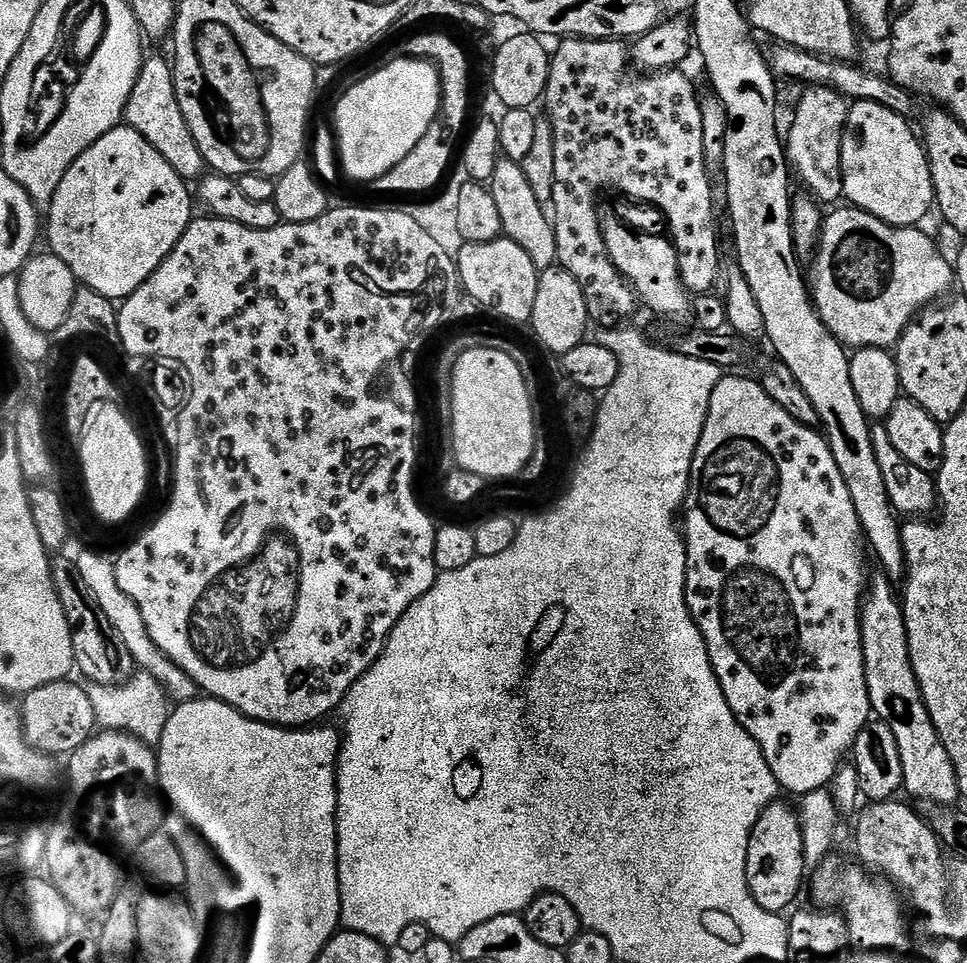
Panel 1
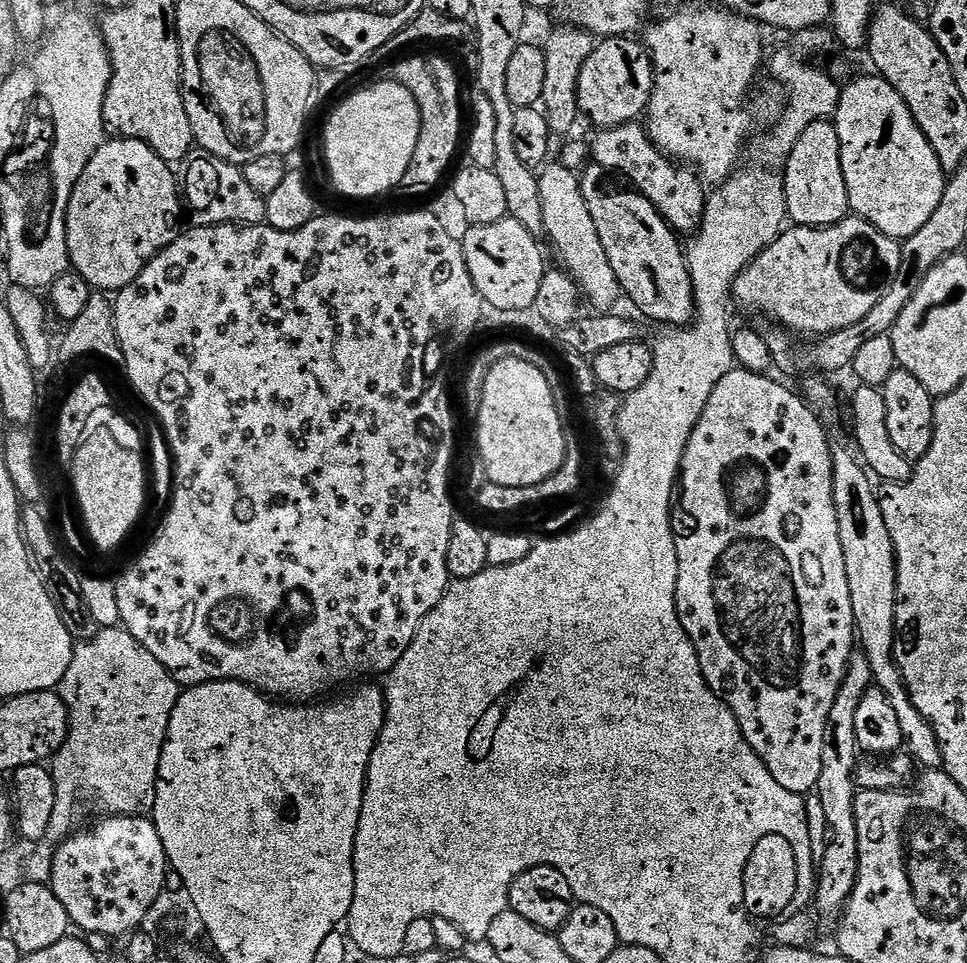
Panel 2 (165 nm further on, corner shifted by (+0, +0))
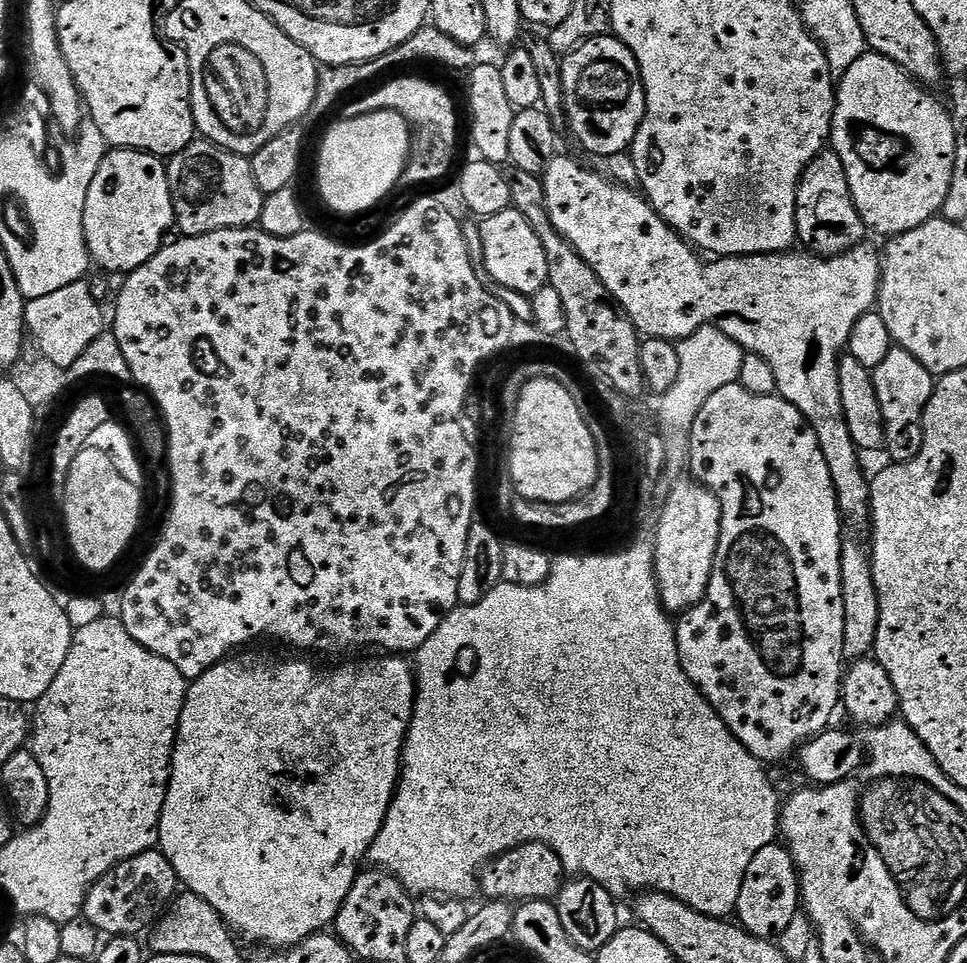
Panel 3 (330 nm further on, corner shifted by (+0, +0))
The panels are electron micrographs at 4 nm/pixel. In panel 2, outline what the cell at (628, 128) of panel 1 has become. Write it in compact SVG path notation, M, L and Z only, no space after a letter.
M639 123L622 124L617 128L605 128L595 133L597 136L592 140L591 159L598 163L605 170L613 168L616 172L628 172L628 180L633 189L643 196L647 196L650 202L657 208L661 215L668 221L669 227L675 229L677 233L695 233L696 227L700 224L700 219L704 216L704 200L706 204L706 192L704 196L705 181L691 167L685 166L672 159L671 156L664 155L657 148L656 144L648 136L647 127Z

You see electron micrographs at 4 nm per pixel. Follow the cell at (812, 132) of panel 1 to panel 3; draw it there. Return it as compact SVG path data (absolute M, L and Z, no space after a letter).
M835 150L819 152L802 174L796 195L796 235L805 249L817 256L837 256L865 243L866 229L850 194L846 166Z

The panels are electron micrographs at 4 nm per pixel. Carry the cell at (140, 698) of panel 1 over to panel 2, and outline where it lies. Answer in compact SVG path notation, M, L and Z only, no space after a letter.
M123 627L97 631L90 640L77 643L72 649L70 666L58 686L68 711L68 737L50 761L56 787L54 818L50 818L48 839L35 845L36 853L26 860L26 876L31 883L48 884L52 879L52 853L57 844L73 831L76 807L83 796L93 796L109 817L148 816L154 810L156 783L160 777L160 759L170 726L170 714L182 691L172 673Z

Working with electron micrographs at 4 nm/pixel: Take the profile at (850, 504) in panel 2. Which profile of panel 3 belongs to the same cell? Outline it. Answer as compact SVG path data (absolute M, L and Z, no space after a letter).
M558 154L546 166L543 174L544 193L546 194L546 206L550 214L550 222L586 258L590 270L602 278L606 290L616 300L616 303L628 313L632 319L632 325L636 327L637 333L641 337L651 338L653 340L671 340L679 342L690 334L694 334L699 328L711 326L717 328L726 338L730 338L739 348L743 348L745 353L758 355L760 358L766 358L774 370L776 379L776 392L790 406L794 406L806 418L806 422L814 430L818 438L818 446L822 446L822 454L826 458L826 466L830 466L830 478L836 487L836 501L840 507L840 515L843 523L848 524L856 532L867 533L870 528L872 518L872 489L870 487L869 473L864 473L864 468L860 465L862 453L857 448L854 438L850 438L850 426L846 426L846 414L842 410L842 390L840 389L840 357L848 347L848 339L858 322L868 312L877 307L878 297L880 295L880 269L882 267L882 256L879 251L868 248L867 243L862 243L857 248L851 248L849 252L843 252L837 256L817 256L807 250L789 250L786 252L771 252L770 254L758 254L757 256L722 256L709 259L707 264L705 257L698 254L697 249L689 244L679 232L676 232L656 213L655 208L648 203L647 199L639 191L631 192L628 188L623 188L620 184L615 184L612 180L607 180L604 176L599 176L596 172L591 172L584 164L579 164L572 156Z

